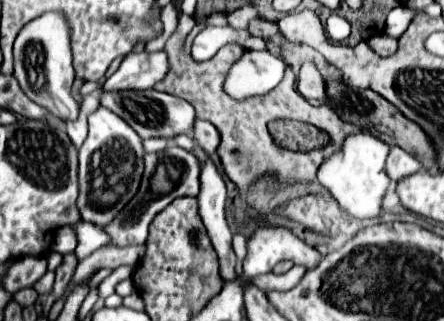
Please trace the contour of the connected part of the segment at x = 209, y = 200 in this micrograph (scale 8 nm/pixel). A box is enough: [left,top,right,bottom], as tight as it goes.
[196,147,236,281]

